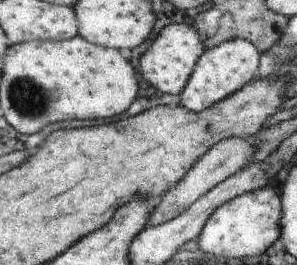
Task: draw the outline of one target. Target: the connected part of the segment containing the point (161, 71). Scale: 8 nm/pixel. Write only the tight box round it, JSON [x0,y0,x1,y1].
[141,23,206,95]

